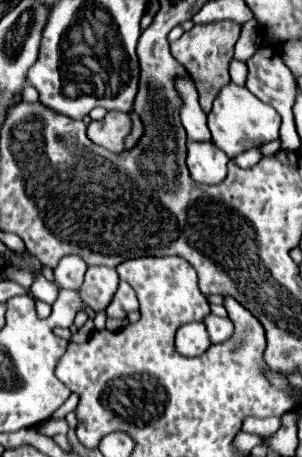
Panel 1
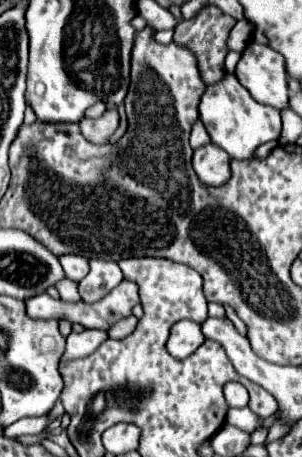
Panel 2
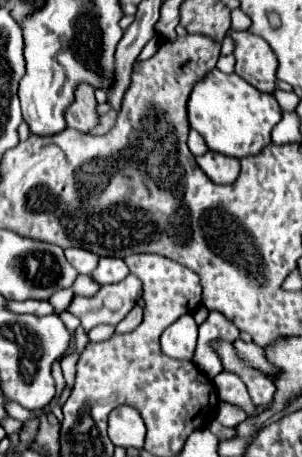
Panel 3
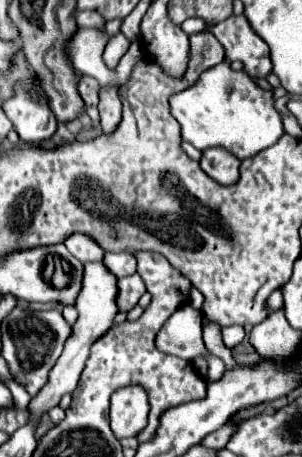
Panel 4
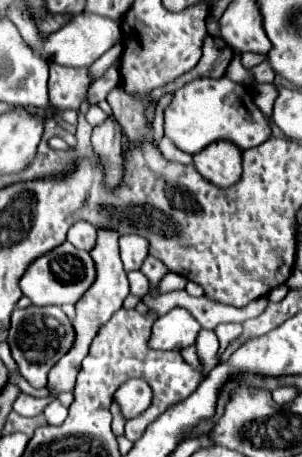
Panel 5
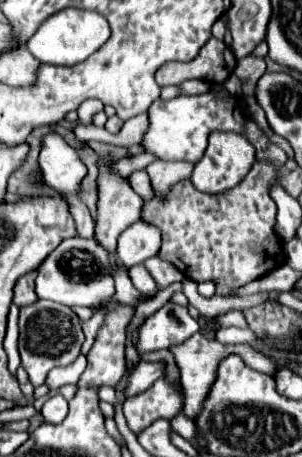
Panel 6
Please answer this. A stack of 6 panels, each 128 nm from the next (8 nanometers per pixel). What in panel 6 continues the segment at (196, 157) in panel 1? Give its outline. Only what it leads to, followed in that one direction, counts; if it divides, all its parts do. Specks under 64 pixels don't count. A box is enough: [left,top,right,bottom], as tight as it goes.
[190,132,256,194]

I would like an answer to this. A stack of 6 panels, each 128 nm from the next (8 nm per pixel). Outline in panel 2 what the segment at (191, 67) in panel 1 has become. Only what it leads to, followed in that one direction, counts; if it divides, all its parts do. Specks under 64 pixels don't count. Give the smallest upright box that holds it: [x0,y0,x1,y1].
[174,6,236,86]

